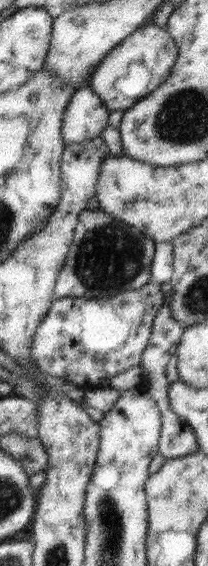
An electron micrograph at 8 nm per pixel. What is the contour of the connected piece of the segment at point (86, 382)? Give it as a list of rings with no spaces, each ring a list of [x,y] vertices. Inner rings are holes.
[[[151,282],[107,299],[56,298],[32,337],[30,358],[34,369],[45,376],[62,377],[84,389],[109,388],[111,377],[141,366],[153,320],[164,305],[160,285]]]

